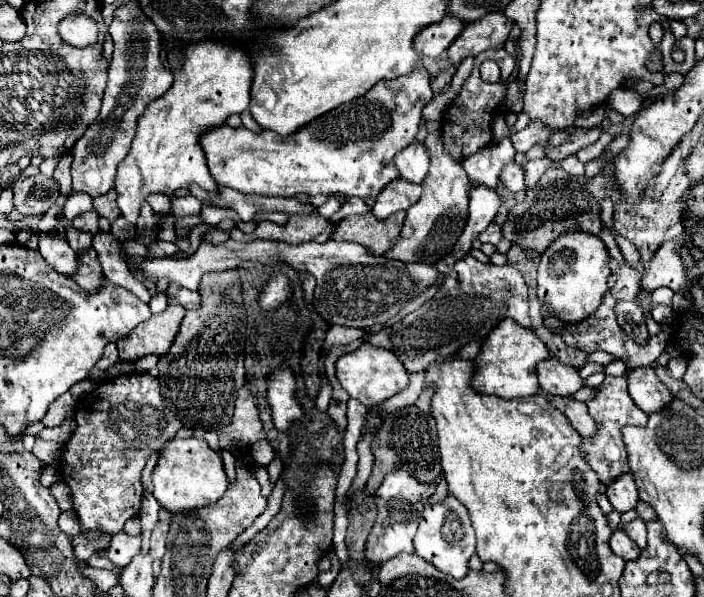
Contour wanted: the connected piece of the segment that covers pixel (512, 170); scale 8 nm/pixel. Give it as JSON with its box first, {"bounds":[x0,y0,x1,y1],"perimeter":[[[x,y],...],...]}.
{"bounds":[501,162,525,192],"perimeter":[[[509,162],[503,172],[501,172],[501,180],[503,184],[513,190],[513,192],[519,192],[519,190],[525,190],[525,184],[523,184],[523,170],[521,166],[517,166],[515,162]]]}

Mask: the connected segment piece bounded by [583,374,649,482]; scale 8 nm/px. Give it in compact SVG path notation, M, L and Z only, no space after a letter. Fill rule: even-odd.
M605 376L603 384L599 386L599 394L595 400L587 402L589 406L589 414L593 416L593 420L597 422L597 434L593 438L583 440L583 454L589 462L589 466L593 466L593 470L597 472L597 476L601 478L601 482L609 482L625 472L629 472L629 464L627 464L627 452L625 452L625 444L623 444L623 426L647 426L649 416L639 410L633 402L633 398L627 392L627 378L625 376Z

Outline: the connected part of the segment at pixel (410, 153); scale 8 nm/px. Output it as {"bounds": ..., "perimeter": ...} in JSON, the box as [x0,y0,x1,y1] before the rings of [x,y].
{"bounds":[395,142,429,184],"perimeter":[[[411,142],[405,150],[401,150],[395,158],[395,166],[401,178],[421,184],[429,170],[429,150],[423,142]]]}

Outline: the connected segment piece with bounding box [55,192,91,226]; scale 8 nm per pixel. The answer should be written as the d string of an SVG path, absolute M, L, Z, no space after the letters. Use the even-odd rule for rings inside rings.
M77 192L71 198L67 198L67 202L63 204L61 214L55 220L61 226L69 226L69 224L73 224L75 216L81 214L81 212L85 212L85 210L91 210L91 196L89 194L83 194L83 192Z

